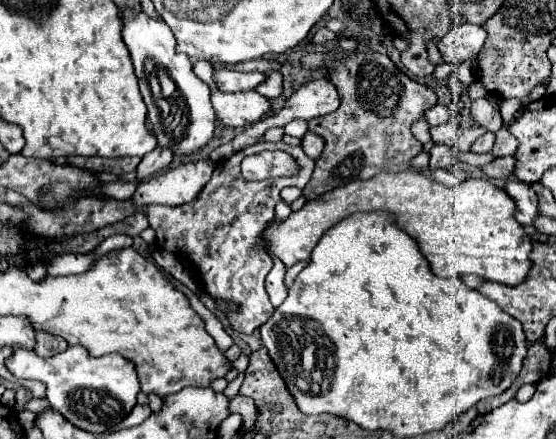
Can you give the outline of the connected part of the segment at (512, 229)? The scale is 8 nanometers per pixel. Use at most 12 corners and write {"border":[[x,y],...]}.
{"border":[[385,172],[263,230],[285,268],[331,226],[389,212],[433,274],[517,286],[531,240],[483,178]]}

